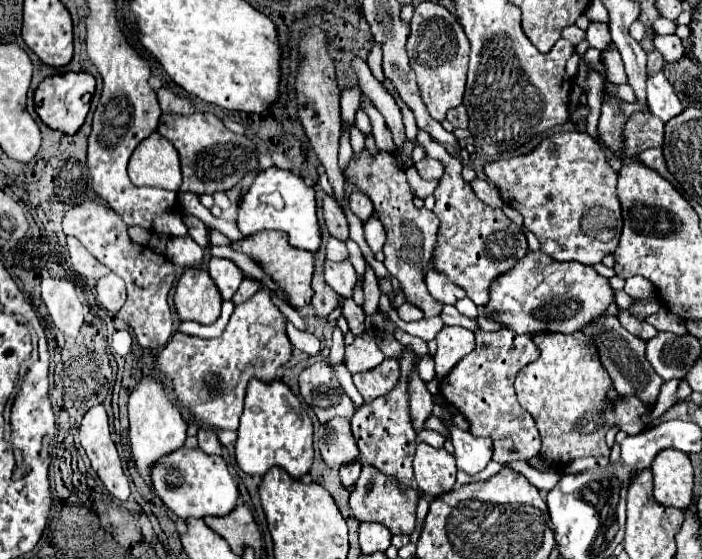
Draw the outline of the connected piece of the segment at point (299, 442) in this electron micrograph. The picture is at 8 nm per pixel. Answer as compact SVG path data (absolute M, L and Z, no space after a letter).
M252 380L246 394L244 414L240 416L236 440L238 468L246 474L264 476L272 466L278 466L286 470L294 480L300 480L304 474L310 472L312 460L314 460L312 420L300 406L298 398L280 380L274 380L270 384Z

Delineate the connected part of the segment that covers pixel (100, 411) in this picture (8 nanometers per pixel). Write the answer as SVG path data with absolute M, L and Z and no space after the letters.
M94 406L84 414L80 424L80 444L90 458L92 470L98 474L108 492L124 502L130 496L130 484L124 476L104 406Z

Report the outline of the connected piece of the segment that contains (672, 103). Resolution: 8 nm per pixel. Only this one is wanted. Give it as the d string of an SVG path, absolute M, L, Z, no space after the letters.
M662 72L648 78L648 98L646 104L654 116L658 116L662 122L668 122L678 112L684 110L678 96L674 94L670 82L664 78Z

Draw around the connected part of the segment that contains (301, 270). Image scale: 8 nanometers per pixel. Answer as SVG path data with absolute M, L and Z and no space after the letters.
M280 230L258 232L258 234L248 236L246 240L234 242L232 248L254 260L260 260L264 272L268 272L272 276L272 280L288 294L288 300L294 308L304 308L312 302L314 290L310 286L310 280L312 280L312 272L314 272L314 258L310 252L290 246L290 242L286 242L286 234L282 234Z

